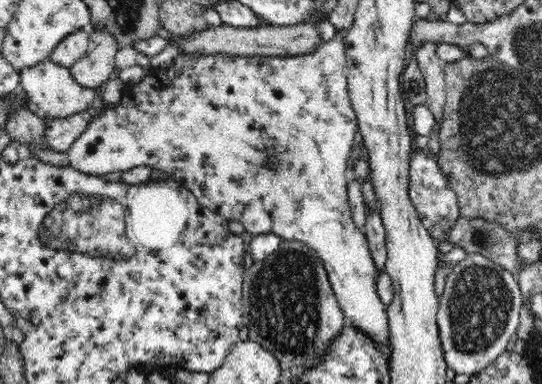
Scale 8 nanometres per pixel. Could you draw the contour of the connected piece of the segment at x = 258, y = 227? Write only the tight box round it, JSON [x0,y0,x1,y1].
[66,30,392,358]

